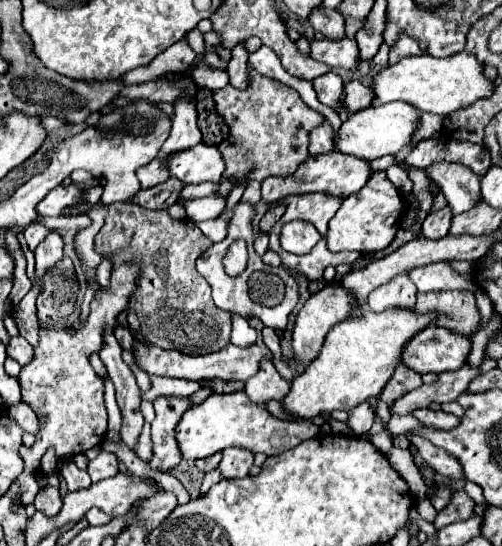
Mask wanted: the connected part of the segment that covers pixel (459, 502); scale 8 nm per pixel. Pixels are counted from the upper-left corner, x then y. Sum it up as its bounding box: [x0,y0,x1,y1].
[434,490,474,530]

